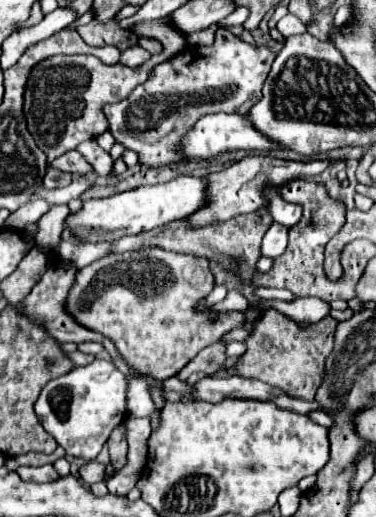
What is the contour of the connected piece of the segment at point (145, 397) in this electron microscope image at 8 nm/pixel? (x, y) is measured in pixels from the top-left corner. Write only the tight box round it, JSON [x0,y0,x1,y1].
[128,378,160,430]

